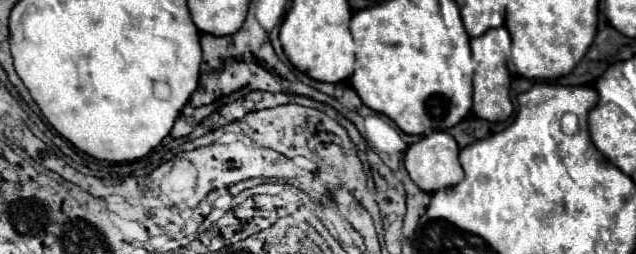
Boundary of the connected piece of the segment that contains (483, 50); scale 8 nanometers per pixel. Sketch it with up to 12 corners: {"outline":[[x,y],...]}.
{"outline":[[506,28],[471,40],[473,112],[505,122],[513,112]]}

